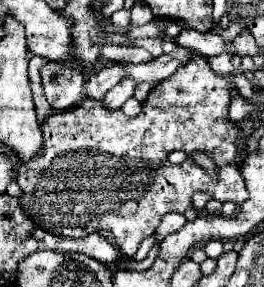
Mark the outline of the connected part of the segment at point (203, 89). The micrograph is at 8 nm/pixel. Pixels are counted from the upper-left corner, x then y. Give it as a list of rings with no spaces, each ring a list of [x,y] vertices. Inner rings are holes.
[[[194,55],[188,65],[182,65],[172,77],[152,87],[150,95],[142,103],[140,115],[136,117],[126,117],[120,109],[110,111],[102,105],[102,101],[90,97],[84,97],[76,109],[50,115],[42,127],[44,155],[22,165],[16,175],[16,183],[24,191],[20,197],[24,213],[34,221],[36,227],[52,235],[86,237],[106,229],[114,235],[120,251],[128,257],[134,257],[140,243],[156,231],[162,217],[166,213],[184,213],[192,205],[192,195],[196,191],[204,191],[222,203],[244,203],[248,199],[248,191],[234,163],[238,151],[236,137],[240,135],[240,129],[226,119],[232,89],[232,77],[214,73],[202,55]],[[196,149],[216,159],[220,169],[218,179],[194,163],[192,153]],[[172,151],[186,151],[186,161],[182,165],[166,165],[166,157]]]

